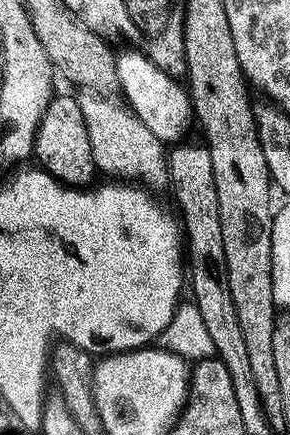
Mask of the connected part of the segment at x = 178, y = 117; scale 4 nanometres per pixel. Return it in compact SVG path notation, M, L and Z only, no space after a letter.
M129 52L133 54L116 55L117 59L117 81L121 92L125 92L124 99L128 107L137 115L155 136L159 136L166 143L173 144L184 139L189 130L189 118L194 117L189 91L184 85L181 86L176 77L168 70L162 70L150 58L146 58L140 52Z

